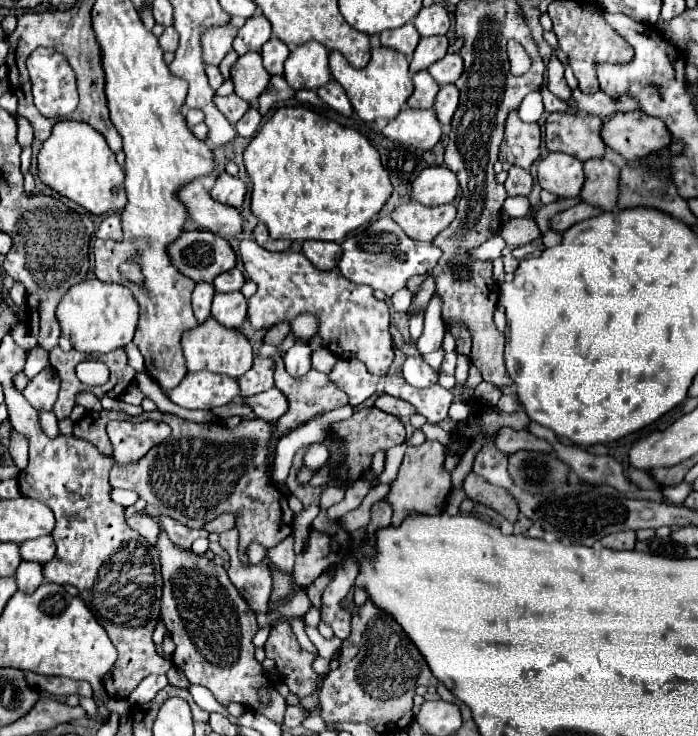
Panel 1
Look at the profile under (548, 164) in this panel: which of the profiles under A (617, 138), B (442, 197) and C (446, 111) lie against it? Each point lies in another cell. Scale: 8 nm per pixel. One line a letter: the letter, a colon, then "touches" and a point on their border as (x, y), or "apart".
A: apart
B: apart
C: apart

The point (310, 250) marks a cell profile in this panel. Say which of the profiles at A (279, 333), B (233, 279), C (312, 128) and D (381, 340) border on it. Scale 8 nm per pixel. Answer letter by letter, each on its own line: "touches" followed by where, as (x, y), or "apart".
A: apart
B: apart
C: touches (322, 240)
D: touches (314, 265)

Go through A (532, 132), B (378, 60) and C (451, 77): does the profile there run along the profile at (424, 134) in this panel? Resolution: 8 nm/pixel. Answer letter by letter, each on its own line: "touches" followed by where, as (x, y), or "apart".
A: apart
B: touches (397, 115)
C: apart

